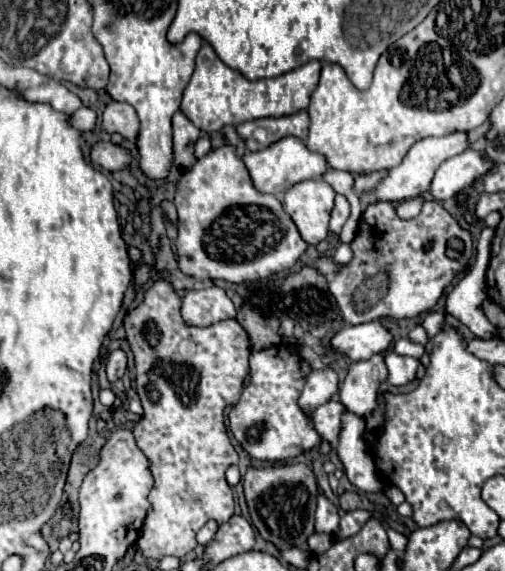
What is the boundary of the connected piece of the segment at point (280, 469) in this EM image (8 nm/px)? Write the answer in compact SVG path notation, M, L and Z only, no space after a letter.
M284 463L270 467L248 467L242 485L252 525L266 541L272 541L278 549L306 547L308 537L314 533L314 511L318 497L316 477L308 465Z

